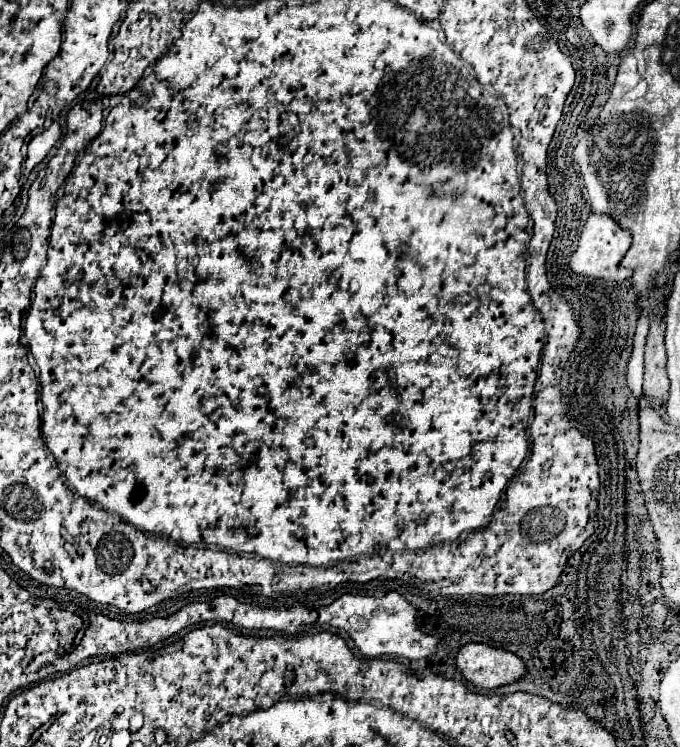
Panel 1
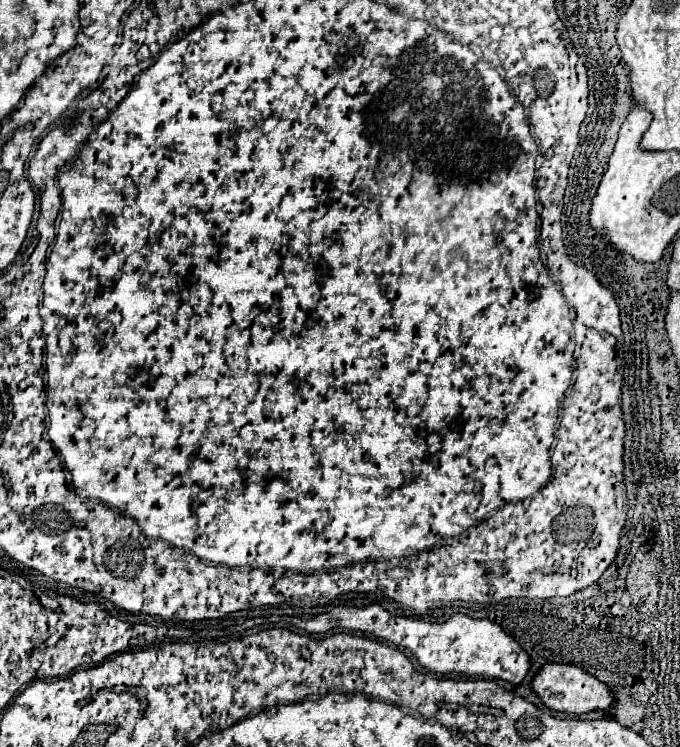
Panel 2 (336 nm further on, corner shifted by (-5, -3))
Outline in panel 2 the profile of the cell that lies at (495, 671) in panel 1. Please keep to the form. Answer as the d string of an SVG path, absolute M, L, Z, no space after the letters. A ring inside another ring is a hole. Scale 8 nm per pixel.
M553 662L543 664L531 680L531 690L543 700L547 708L569 712L569 714L605 710L607 706L613 704L613 696L609 688L603 682L599 682L595 676L591 676L589 672L573 664L553 664Z

